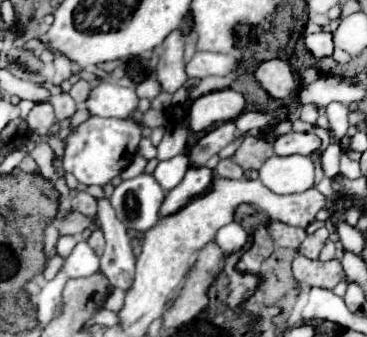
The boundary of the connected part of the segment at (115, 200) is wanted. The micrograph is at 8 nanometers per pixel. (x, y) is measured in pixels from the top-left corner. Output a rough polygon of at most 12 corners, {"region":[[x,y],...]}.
{"region":[[151,174],[123,180],[109,198],[135,232],[159,222],[165,190]]}

